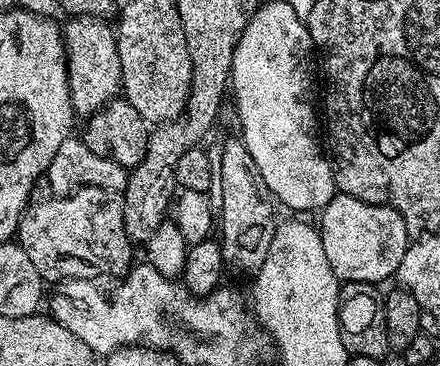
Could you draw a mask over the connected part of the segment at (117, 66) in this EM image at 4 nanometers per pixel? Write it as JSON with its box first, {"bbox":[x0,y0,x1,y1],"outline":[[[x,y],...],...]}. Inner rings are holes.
{"bbox":[62,17,122,119],"outline":[[[72,17],[68,22],[63,22],[62,36],[64,56],[68,58],[68,86],[72,91],[72,111],[77,118],[87,119],[121,96],[122,63],[118,59],[116,34],[108,21],[100,21],[96,17]]]}

